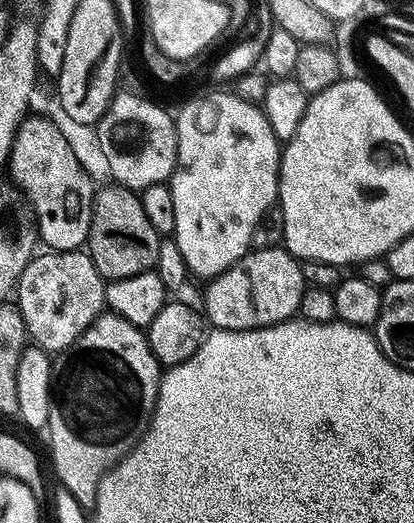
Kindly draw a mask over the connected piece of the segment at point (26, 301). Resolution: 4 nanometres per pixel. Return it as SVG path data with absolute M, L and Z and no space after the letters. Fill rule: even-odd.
M86 251L39 252L24 267L16 297L17 293L16 304L24 315L29 340L50 355L65 351L98 318L106 304L106 285Z

